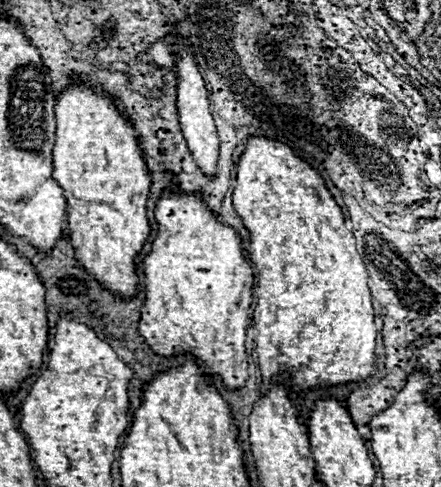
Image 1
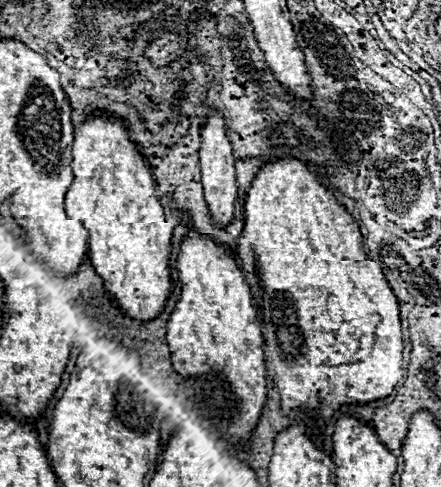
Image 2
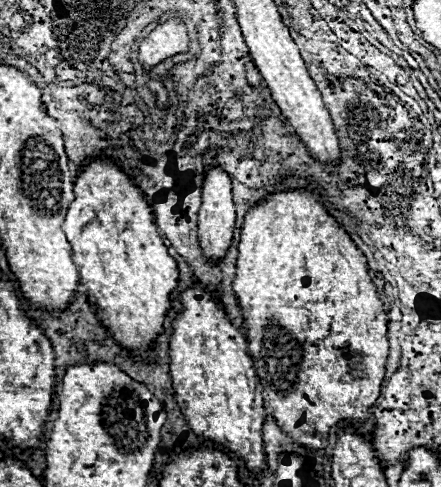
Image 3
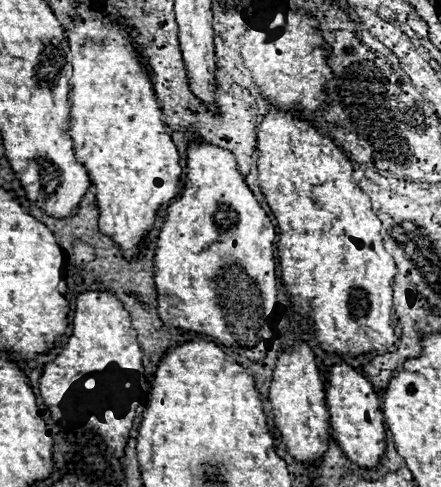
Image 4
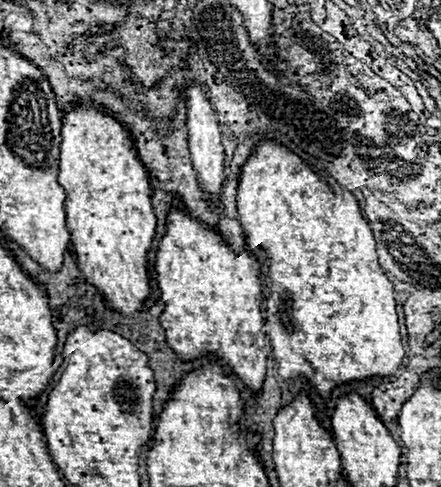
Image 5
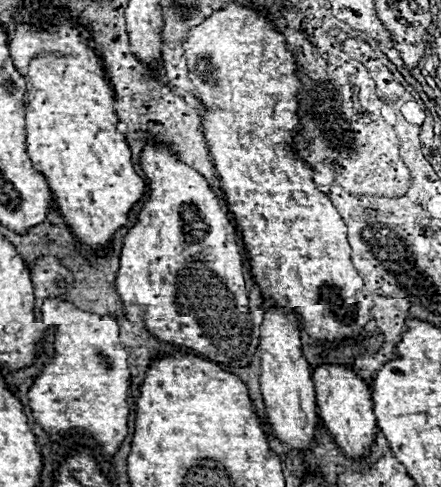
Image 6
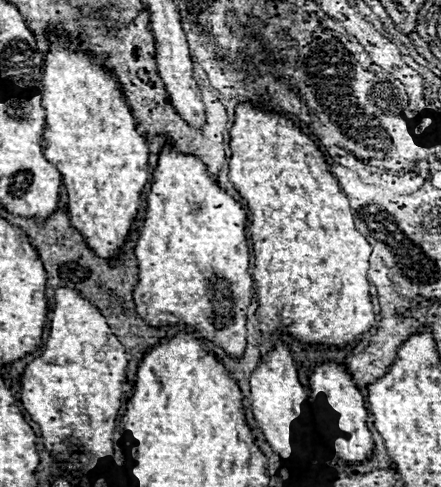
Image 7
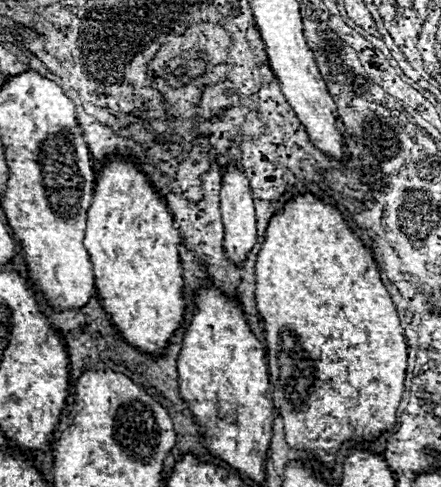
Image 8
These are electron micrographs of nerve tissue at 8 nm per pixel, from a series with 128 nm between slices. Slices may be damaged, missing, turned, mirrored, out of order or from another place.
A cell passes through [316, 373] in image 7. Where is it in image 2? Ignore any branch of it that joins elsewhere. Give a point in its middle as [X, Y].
[365, 467]

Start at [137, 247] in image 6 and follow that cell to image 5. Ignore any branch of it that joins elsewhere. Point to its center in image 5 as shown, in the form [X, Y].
[216, 305]

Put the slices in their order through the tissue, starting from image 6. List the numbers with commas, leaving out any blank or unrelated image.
6, 4, 7, 1, 5, 2, 8, 3

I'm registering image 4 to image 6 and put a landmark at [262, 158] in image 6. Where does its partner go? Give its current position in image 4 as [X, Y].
[302, 145]

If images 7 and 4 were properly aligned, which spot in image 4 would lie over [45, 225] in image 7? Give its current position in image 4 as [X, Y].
[71, 233]

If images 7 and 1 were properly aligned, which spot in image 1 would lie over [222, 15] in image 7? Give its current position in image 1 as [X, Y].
[233, 36]

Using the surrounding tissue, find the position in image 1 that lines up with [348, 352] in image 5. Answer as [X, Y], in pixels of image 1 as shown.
[328, 367]

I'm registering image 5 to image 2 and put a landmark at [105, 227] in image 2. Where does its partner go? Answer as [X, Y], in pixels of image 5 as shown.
[87, 234]

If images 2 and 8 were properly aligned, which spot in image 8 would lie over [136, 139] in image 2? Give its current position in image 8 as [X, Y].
[154, 163]

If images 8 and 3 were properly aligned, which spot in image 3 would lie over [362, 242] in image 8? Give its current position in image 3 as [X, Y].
[343, 213]

